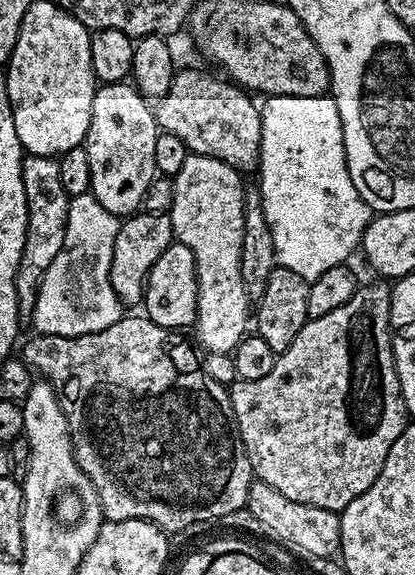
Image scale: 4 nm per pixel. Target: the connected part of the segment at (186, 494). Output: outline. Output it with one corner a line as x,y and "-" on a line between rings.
123,315
116,323
112,323
112,327
104,327
104,331
85,333
79,337
65,337
59,333
47,331
39,337
32,338
22,350
20,349
20,356
35,374
41,375
56,391
60,407
68,419
68,431
72,439
74,458
76,463
80,463
84,475
92,479
92,487
96,487
103,518
108,521
123,521
124,519
151,521
167,534
177,535
202,522
218,523
224,516
245,510
252,470
246,448
238,434
238,427
234,423
234,409
230,406
227,386
216,383
216,379
212,379
200,367
181,369
174,362
174,352
177,351
178,345
170,341
170,337
172,337
171,330
152,323
145,315
139,315
139,317

